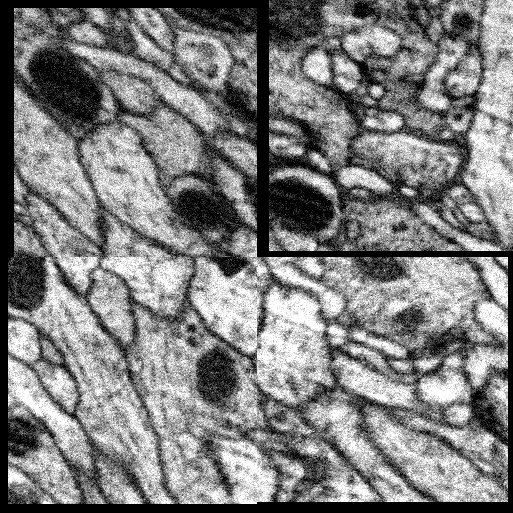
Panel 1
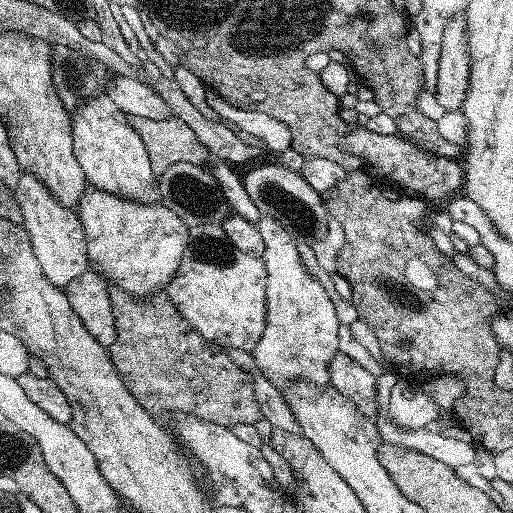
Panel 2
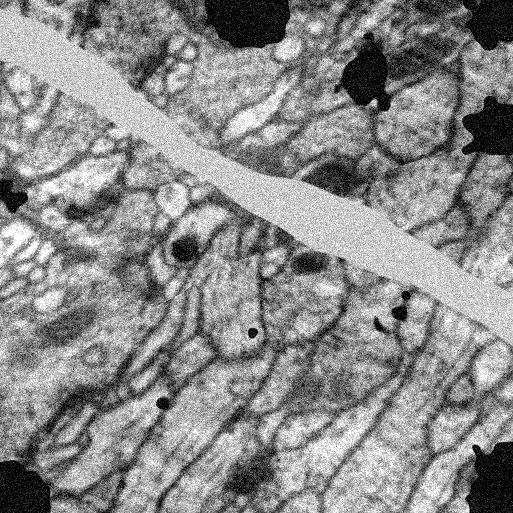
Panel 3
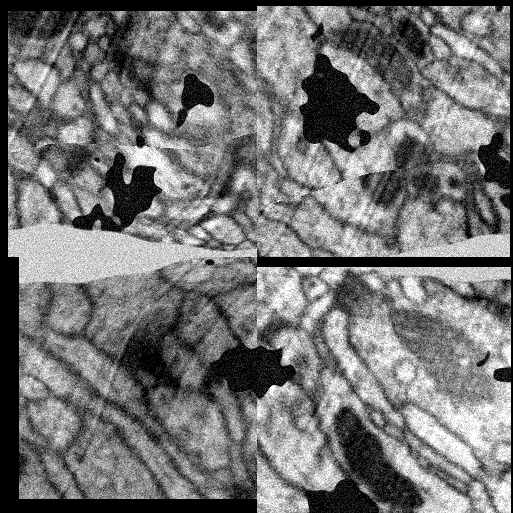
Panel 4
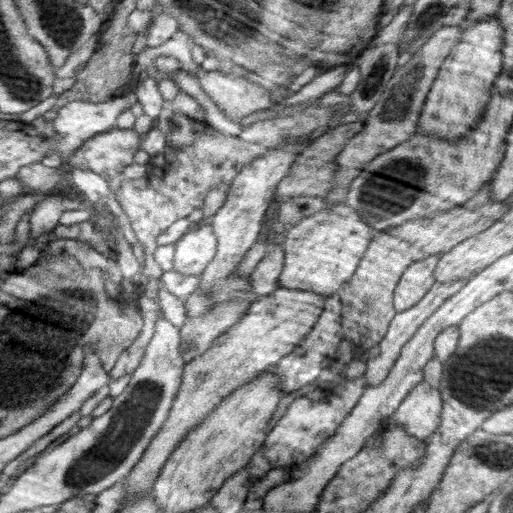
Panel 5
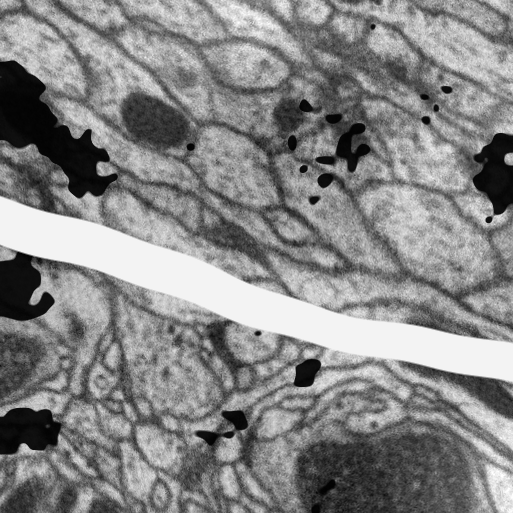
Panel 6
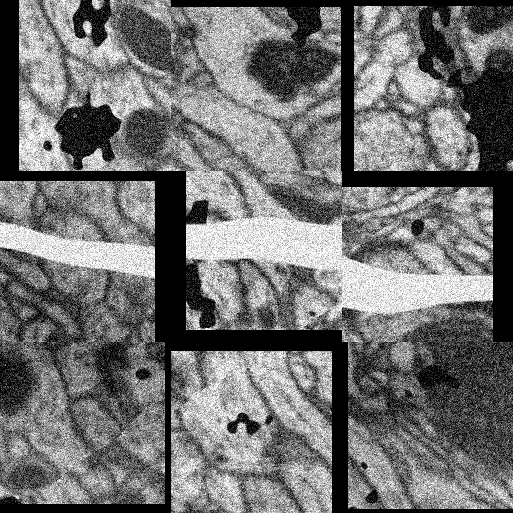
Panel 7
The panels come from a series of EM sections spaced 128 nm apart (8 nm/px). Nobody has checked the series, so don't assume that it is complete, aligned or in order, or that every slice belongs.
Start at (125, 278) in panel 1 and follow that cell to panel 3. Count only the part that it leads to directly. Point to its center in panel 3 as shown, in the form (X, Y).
(416, 184)

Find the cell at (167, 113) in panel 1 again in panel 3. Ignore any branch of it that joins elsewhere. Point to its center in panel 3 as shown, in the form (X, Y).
(350, 131)

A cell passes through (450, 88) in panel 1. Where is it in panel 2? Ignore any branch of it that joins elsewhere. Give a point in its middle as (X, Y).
(452, 59)

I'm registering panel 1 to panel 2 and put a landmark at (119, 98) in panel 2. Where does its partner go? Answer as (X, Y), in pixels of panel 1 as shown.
(129, 106)

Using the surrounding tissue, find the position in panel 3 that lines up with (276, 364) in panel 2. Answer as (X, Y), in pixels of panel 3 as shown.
(249, 366)

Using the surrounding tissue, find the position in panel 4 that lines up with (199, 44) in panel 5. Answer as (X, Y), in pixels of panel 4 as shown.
(74, 33)

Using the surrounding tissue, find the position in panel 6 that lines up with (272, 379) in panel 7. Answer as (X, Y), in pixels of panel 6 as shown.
(356, 286)

